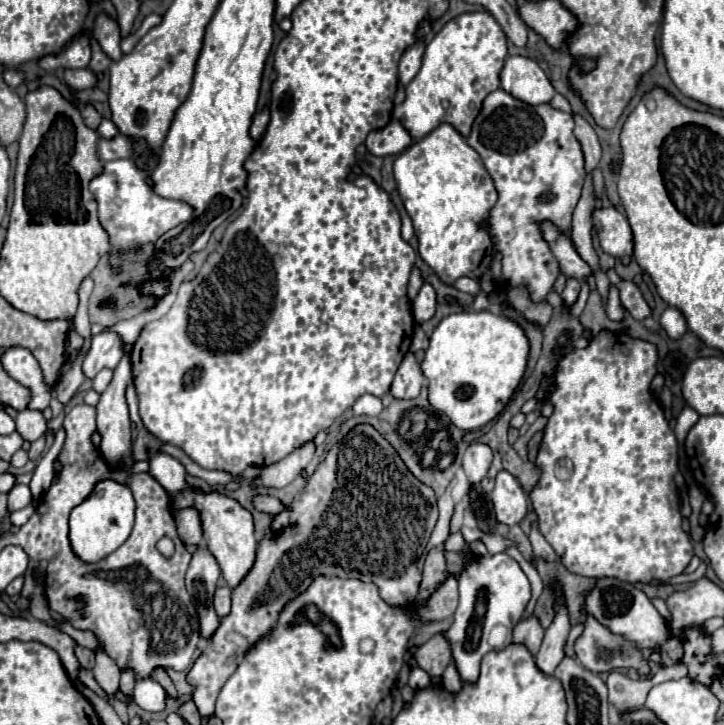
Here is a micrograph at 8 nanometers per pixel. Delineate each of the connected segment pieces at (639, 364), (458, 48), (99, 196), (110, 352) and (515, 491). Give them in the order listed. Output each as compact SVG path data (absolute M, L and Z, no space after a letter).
M599 331L597 337L589 341L589 345L581 351L567 353L561 357L557 363L557 377L553 377L553 385L549 385L549 395L546 402L553 405L553 415L549 417L545 431L543 431L543 441L539 445L539 455L537 455L537 469L541 471L537 485L531 489L529 497L533 503L533 511L537 513L539 529L545 541L553 547L557 553L559 561L565 565L567 571L583 577L617 577L621 581L629 583L649 583L651 579L669 579L679 573L689 565L693 559L693 545L689 541L689 535L681 529L681 513L679 513L679 495L675 487L675 473L677 473L677 439L673 429L669 427L663 409L659 407L657 399L649 393L649 385L657 373L657 347L649 341L635 339L627 333L613 333L613 331Z
M463 13L451 19L427 43L423 65L407 85L405 101L394 107L393 119L399 119L413 139L425 137L439 123L451 123L463 137L467 137L477 113L481 111L481 101L499 85L497 77L505 57L505 33L489 13Z
M131 159L103 163L103 173L91 181L91 193L99 203L99 219L111 237L113 251L129 249L139 243L153 243L161 233L189 221L193 215L193 209L187 203L153 193L147 173L137 169Z
M101 333L91 339L91 347L83 361L83 373L89 379L95 379L95 375L109 365L109 369L115 369L123 357L123 341L115 333Z
M501 471L495 479L495 489L493 489L493 509L497 515L499 523L505 525L517 525L521 519L527 515L529 503L527 495L515 481L515 477L507 471Z

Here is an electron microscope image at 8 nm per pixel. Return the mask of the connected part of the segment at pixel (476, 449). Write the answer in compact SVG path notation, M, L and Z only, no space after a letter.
M473 443L469 445L469 449L465 451L465 457L463 457L463 469L465 469L465 475L469 479L469 485L477 485L489 471L489 465L491 465L491 449L483 443Z

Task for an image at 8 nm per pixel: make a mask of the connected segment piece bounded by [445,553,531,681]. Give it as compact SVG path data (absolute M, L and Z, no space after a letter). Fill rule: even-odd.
M499 553L493 557L475 557L461 571L459 579L459 607L453 615L453 625L445 633L451 641L455 667L461 675L461 681L477 681L481 659L493 647L489 645L489 637L511 637L513 625L521 621L527 601L531 599L529 579L509 555ZM485 605L485 613L483 613ZM495 631L507 631L505 635L495 635Z

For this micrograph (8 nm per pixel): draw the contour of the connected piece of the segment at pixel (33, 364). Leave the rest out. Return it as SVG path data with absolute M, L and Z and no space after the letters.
M9 349L3 355L3 367L13 379L17 379L19 383L23 383L25 387L31 389L31 393L33 393L31 403L29 403L31 409L43 411L43 409L49 407L51 393L43 383L41 369L39 369L35 357L31 355L31 351L27 351L27 349Z

